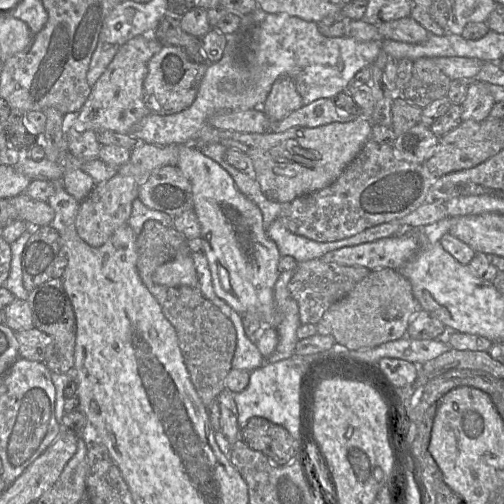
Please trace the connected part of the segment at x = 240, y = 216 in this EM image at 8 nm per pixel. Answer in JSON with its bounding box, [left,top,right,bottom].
[176,144,281,327]

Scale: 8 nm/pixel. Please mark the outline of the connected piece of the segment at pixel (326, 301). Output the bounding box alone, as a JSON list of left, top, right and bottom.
[288,258,370,325]

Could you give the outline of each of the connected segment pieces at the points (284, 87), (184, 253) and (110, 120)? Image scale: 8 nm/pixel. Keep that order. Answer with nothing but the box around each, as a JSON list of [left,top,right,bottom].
[[262,77,304,123],[153,241,198,287],[68,35,162,134]]

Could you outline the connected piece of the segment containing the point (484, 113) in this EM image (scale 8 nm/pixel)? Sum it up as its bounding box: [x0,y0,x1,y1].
[461,78,496,121]

